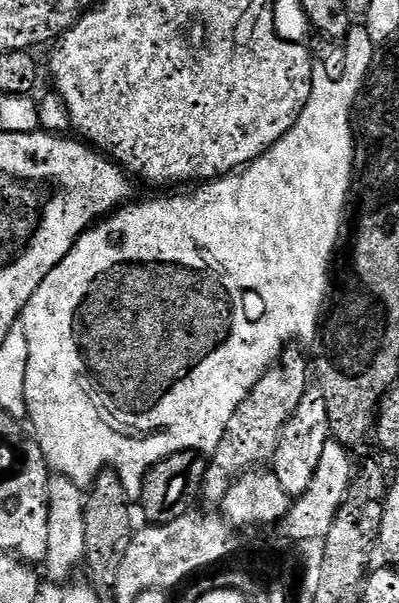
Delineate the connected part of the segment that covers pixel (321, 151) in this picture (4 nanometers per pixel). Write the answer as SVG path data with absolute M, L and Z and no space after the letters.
M362 24L351 25L350 31L348 31L345 36L344 45L346 45L346 55L342 58L342 75L340 75L339 78L329 78L329 76L322 71L322 68L315 69L314 81L310 87L310 99L305 108L302 109L302 115L296 120L294 127L291 128L268 153L262 154L257 160L251 162L249 166L239 169L237 172L231 172L213 180L203 181L201 185L199 185L202 187L200 187L199 190L192 191L191 194L178 194L175 198L154 198L151 202L140 203L139 206L134 206L135 204L123 205L121 208L115 210L113 214L101 219L97 224L91 226L89 230L84 231L76 240L74 247L68 252L68 256L64 256L64 260L60 260L60 264L56 264L56 268L52 268L52 272L48 272L48 276L44 276L40 288L36 288L36 292L28 300L25 308L23 308L20 320L24 324L28 338L28 364L26 387L24 388L28 421L30 420L31 424L34 425L34 431L32 431L33 437L36 439L39 448L44 452L46 461L50 464L51 471L65 475L68 479L72 480L73 484L81 488L89 488L94 485L99 474L109 468L115 470L120 476L120 480L124 484L127 494L131 496L141 495L144 476L160 460L164 460L168 456L172 456L181 450L213 452L220 444L220 436L224 436L224 432L228 428L228 420L232 420L232 412L236 412L236 408L240 408L242 401L250 395L252 388L256 384L256 380L260 380L260 376L264 376L266 371L277 363L278 357L281 356L287 345L293 343L295 339L313 339L315 335L317 335L322 311L328 297L328 287L330 286L330 276L332 273L332 259L336 254L338 234L342 231L342 220L348 209L348 203L352 193L352 183L354 181L354 132L352 129L354 104L362 92L362 86L366 82L366 75L370 73L370 65L374 63L376 53L376 44L372 40L372 36L368 36L365 25Z

